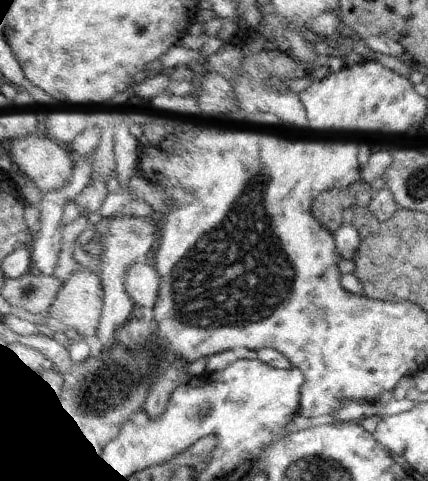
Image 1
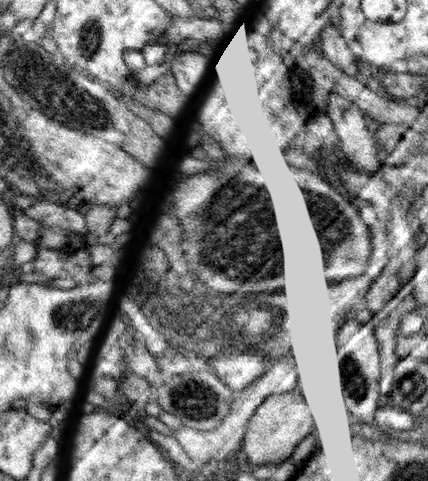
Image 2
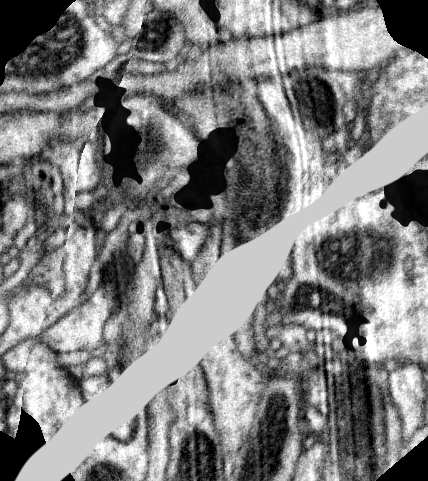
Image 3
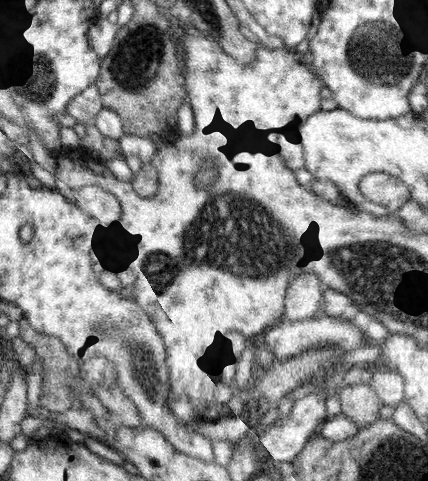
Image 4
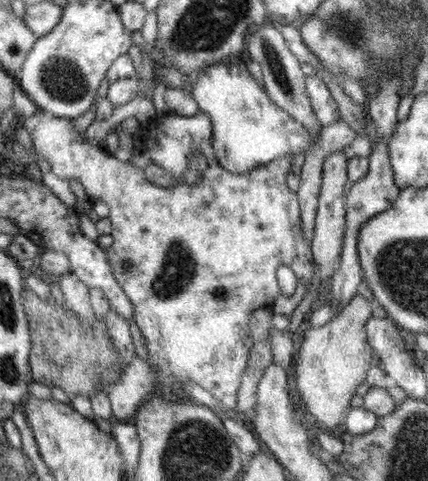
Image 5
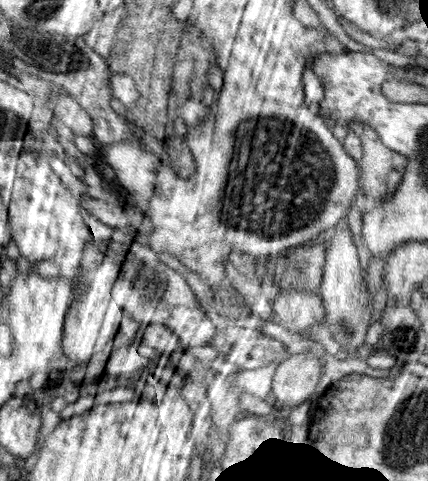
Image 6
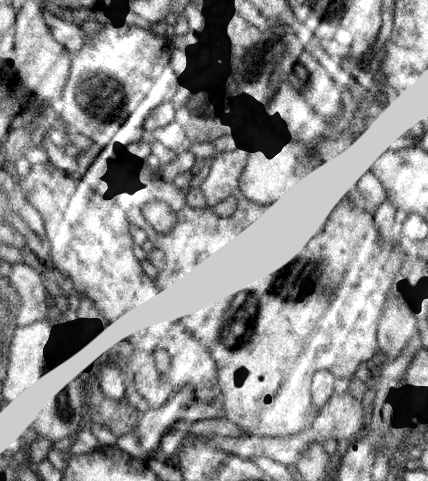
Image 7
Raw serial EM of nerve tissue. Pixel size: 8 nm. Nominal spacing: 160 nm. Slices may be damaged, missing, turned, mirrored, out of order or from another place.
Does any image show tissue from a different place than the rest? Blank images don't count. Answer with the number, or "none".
none

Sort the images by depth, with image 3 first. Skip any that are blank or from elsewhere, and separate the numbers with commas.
3, 2, 6, 1, 4, 7, 5

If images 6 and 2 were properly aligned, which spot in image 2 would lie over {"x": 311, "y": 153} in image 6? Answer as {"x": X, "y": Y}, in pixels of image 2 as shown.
{"x": 333, "y": 216}

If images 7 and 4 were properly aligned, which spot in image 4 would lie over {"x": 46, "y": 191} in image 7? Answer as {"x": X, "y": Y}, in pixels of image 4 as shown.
{"x": 15, "y": 208}

